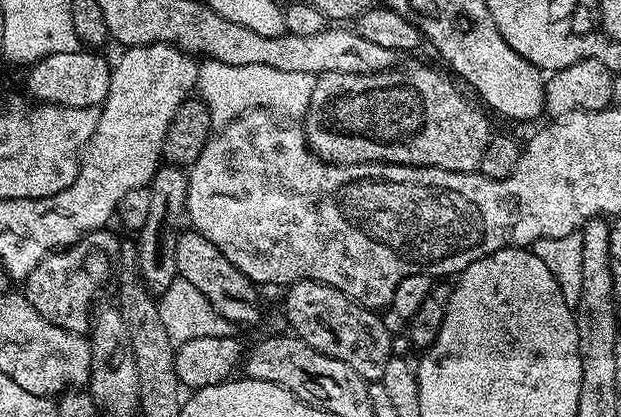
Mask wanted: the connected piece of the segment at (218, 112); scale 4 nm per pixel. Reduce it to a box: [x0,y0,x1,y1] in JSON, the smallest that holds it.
[196,59,315,126]

